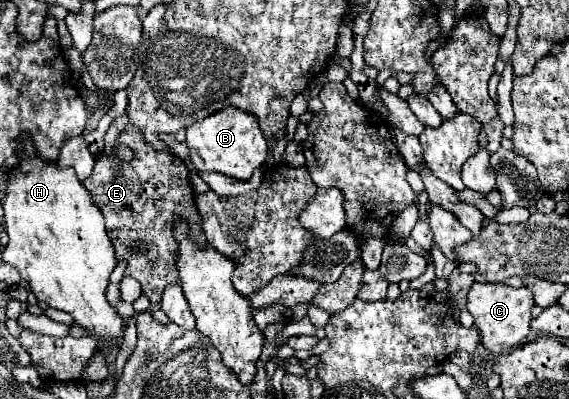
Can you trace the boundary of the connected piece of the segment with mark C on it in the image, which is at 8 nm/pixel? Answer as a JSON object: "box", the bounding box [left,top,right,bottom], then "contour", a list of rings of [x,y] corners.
{"box":[467,282,533,354],"contour":[[[473,282],[467,294],[467,310],[475,318],[475,328],[481,334],[481,342],[487,350],[495,354],[503,354],[521,344],[531,332],[531,308],[533,294],[529,288],[511,288],[507,284],[491,284],[491,282]]]}

